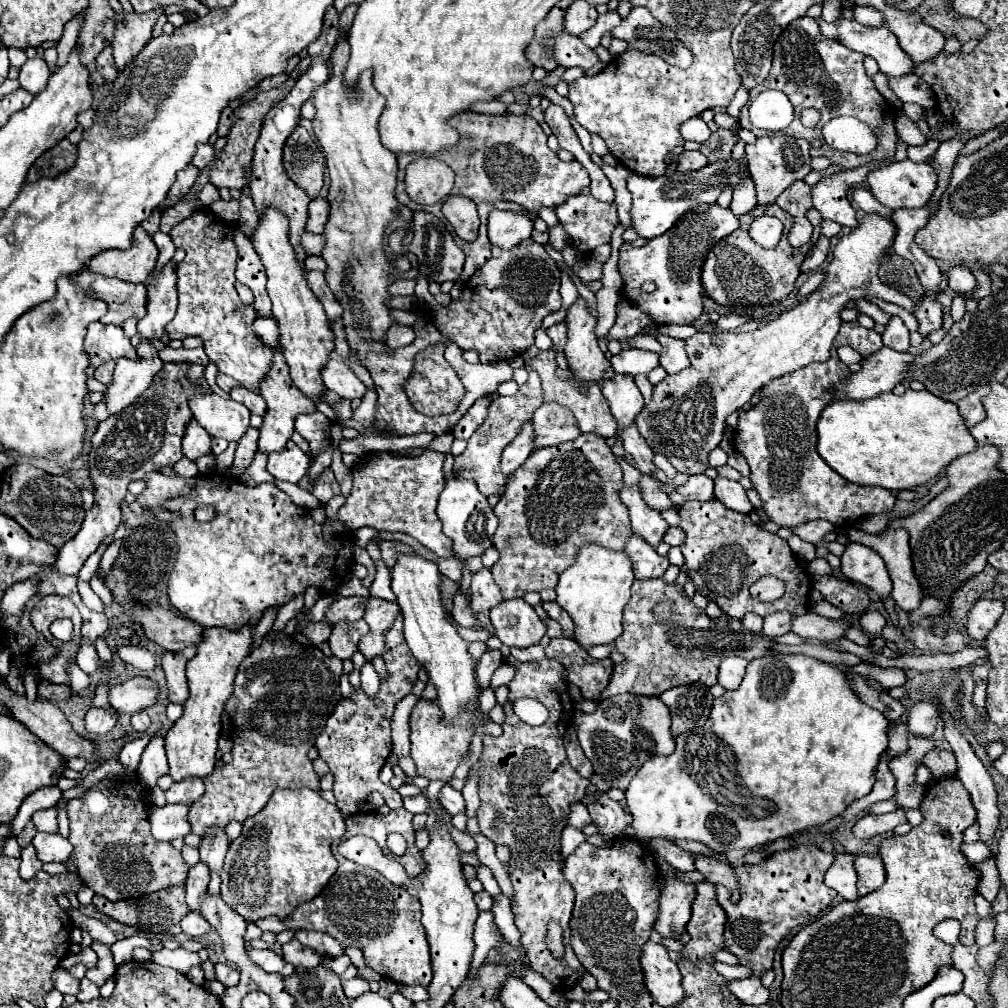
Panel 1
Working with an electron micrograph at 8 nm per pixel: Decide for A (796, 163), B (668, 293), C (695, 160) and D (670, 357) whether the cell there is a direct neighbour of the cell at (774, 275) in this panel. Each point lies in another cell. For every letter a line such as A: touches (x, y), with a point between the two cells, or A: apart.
A: touches (766, 205)
B: touches (709, 251)
C: apart
D: apart

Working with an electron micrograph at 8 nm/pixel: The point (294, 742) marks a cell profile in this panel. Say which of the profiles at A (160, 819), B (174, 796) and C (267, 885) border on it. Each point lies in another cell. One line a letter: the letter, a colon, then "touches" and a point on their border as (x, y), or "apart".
A: touches (188, 820)
B: touches (203, 793)
C: touches (278, 789)

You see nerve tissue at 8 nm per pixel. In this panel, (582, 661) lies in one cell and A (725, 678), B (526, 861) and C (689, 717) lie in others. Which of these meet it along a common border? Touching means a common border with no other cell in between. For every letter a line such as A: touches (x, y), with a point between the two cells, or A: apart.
A: apart
B: touches (542, 659)
C: apart

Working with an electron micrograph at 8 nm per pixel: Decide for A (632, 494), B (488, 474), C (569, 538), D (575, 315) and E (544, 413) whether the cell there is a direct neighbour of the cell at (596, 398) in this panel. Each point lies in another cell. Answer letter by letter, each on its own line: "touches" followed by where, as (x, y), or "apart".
A: apart
B: touches (540, 381)
C: touches (594, 433)
D: touches (565, 334)
E: touches (567, 409)

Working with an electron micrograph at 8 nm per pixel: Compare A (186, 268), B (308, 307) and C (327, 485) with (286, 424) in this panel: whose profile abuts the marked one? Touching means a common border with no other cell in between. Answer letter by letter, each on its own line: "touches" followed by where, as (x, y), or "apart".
A: touches (267, 372)
B: touches (292, 379)
C: apart

